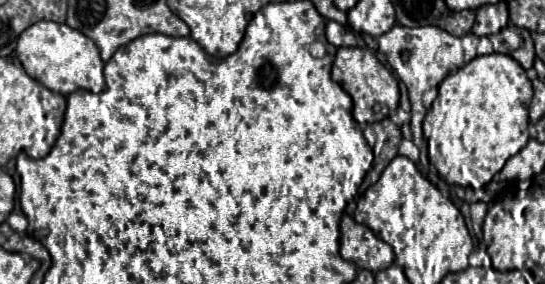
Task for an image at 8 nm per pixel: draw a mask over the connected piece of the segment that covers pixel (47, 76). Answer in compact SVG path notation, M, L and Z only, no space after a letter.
M41 20L41 22L29 26L19 36L17 58L21 60L21 64L29 76L33 76L45 88L59 92L63 96L67 96L75 90L81 90L81 88L89 90L89 92L101 92L105 88L105 78L103 78L105 64L99 56L97 46L85 34L69 28L67 24L57 26L57 22Z

